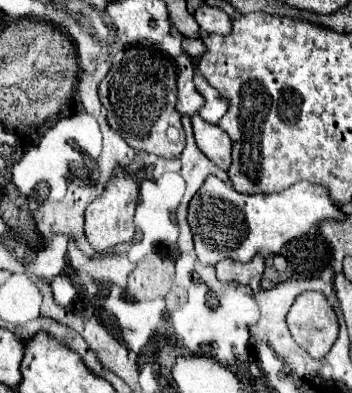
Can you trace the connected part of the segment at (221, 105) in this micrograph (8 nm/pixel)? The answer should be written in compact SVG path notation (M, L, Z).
M198 70L194 72L194 84L196 84L196 90L198 90L198 92L204 96L204 100L206 100L206 104L198 110L198 114L200 114L204 120L216 124L216 122L226 114L228 102L216 92L216 88L212 88L212 86L208 84L208 80L204 80L204 76L200 76Z

